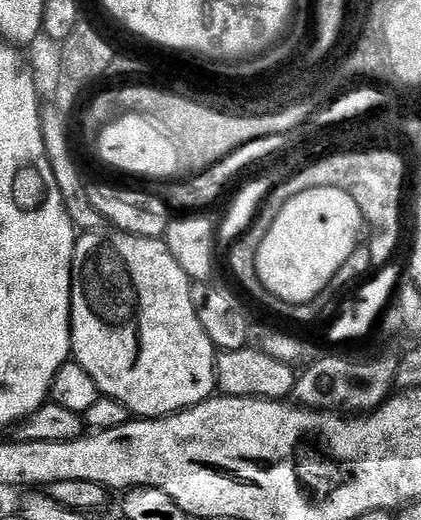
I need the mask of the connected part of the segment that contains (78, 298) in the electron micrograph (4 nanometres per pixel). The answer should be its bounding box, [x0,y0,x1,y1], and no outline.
[69,230,218,418]

